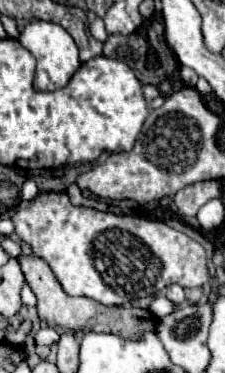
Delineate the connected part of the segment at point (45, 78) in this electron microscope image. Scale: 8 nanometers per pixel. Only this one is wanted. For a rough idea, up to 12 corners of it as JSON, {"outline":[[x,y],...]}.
{"outline":[[29,22],[21,46],[35,56],[33,88],[63,88],[81,66],[61,24]]}

